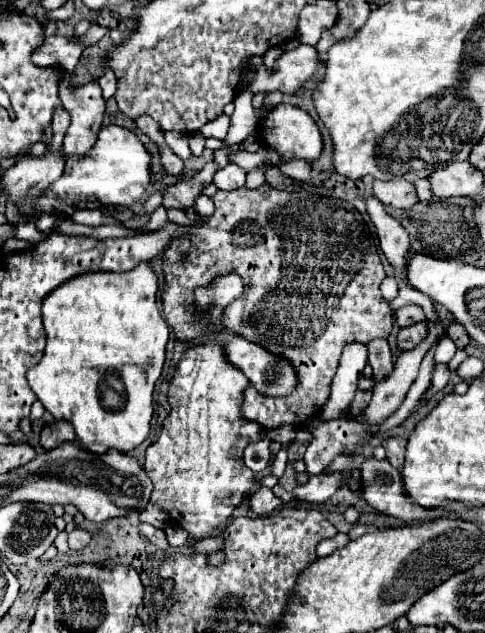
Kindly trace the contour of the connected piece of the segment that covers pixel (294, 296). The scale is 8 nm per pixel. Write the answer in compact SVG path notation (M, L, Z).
M262 184L256 190L248 190L248 188L238 188L238 190L228 190L228 192L218 190L212 196L212 200L214 200L216 210L208 218L208 222L198 232L190 232L190 236L174 238L170 242L170 246L166 248L166 252L164 252L164 278L166 278L166 284L164 284L164 290L162 290L162 302L164 302L166 320L172 326L178 340L194 340L194 336L198 336L198 332L194 332L194 324L190 324L190 312L188 312L190 308L184 308L182 304L192 304L194 302L194 288L210 284L210 280L216 274L232 272L232 270L238 272L242 276L244 284L246 284L246 292L238 302L234 302L234 304L230 304L230 308L226 308L226 330L228 332L238 332L238 334L246 336L248 340L252 340L256 344L262 344L266 350L272 350L278 356L286 356L294 364L294 368L298 368L298 388L296 388L296 392L292 392L290 396L282 396L282 398L268 398L268 396L262 396L260 392L248 388L246 396L244 396L242 414L246 416L246 420L258 420L258 424L262 424L264 428L276 428L276 426L282 426L282 424L294 424L294 426L302 428L304 422L308 418L318 416L322 406L326 404L328 392L330 392L330 382L332 382L332 378L336 374L342 348L346 344L350 344L350 342L370 342L374 338L388 338L392 328L394 328L394 312L392 312L390 304L380 294L380 282L386 278L386 272L384 272L384 266L382 266L382 260L380 260L376 234L370 228L370 222L364 218L364 214L354 204L350 204L346 200L340 200L340 198L326 196L326 194L282 192L282 190L276 190L276 188L268 186L268 184Z

